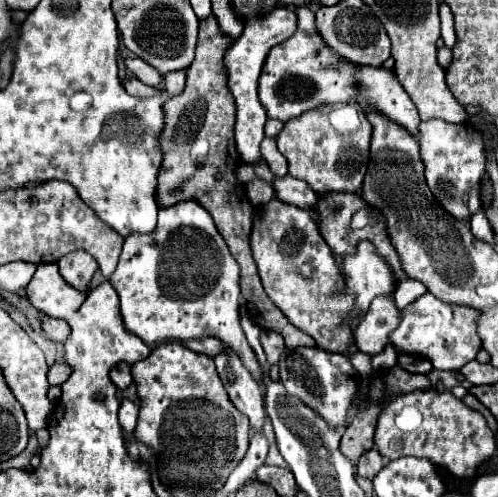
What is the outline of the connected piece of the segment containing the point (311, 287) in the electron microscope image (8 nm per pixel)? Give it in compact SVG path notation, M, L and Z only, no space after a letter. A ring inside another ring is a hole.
M277 198L267 202L263 210L255 210L251 250L267 296L283 310L289 322L315 338L319 348L345 354L353 340L351 326L345 322L353 306L353 296L337 294L343 286L343 278L331 248L319 234L317 216ZM263 222L275 228L265 228Z

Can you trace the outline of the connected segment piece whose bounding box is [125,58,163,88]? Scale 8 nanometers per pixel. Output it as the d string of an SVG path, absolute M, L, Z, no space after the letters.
M129 58L129 60L125 60L125 64L127 64L127 68L129 68L141 82L145 82L145 84L149 84L149 86L155 86L155 88L163 86L163 76L159 74L159 70L151 68L145 60L141 60L141 58Z

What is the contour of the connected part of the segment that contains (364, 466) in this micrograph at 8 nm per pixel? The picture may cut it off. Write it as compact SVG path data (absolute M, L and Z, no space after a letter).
M371 448L367 454L361 456L361 460L359 460L359 464L357 464L357 474L363 476L363 478L375 478L375 474L377 474L383 466L385 466L383 456L381 456L375 448Z

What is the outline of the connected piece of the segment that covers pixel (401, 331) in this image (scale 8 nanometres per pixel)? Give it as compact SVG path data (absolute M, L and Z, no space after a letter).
M425 292L421 298L411 302L411 306L401 310L401 322L389 334L389 344L393 344L399 352L427 358L437 370L459 370L467 362L475 360L477 352L481 350L477 318L479 310L463 304L447 304L435 298L431 292Z

